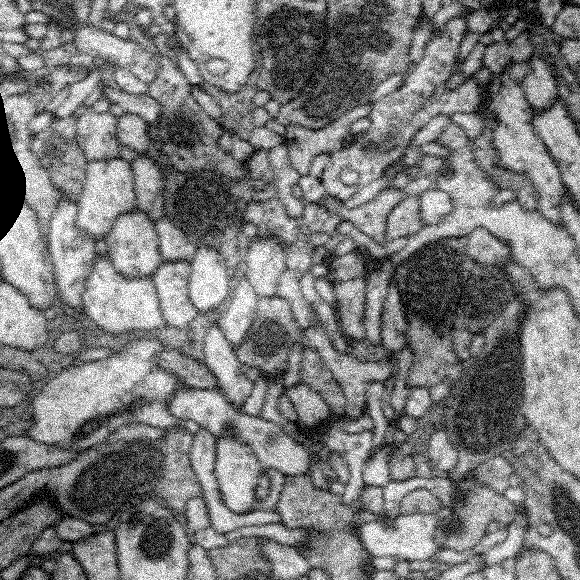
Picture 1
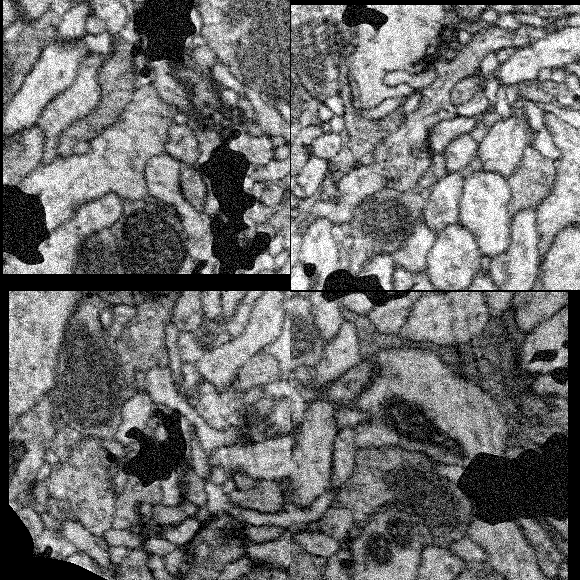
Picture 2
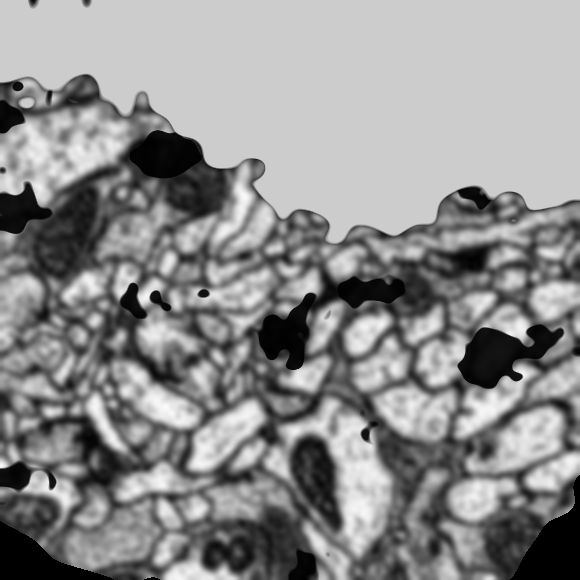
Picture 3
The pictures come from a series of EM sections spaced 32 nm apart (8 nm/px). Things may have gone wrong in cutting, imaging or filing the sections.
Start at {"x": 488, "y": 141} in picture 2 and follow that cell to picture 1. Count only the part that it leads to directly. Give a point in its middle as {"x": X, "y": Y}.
{"x": 98, "y": 134}

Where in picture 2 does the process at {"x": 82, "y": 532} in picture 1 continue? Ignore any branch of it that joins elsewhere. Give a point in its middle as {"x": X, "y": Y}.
{"x": 466, "y": 548}

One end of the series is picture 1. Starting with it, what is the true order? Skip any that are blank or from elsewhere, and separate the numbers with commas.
1, 2, 3

